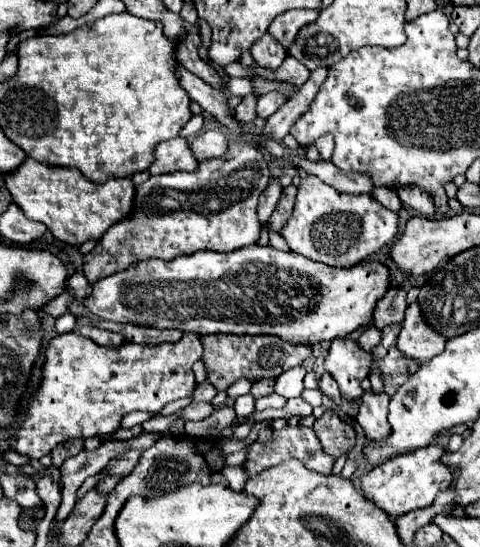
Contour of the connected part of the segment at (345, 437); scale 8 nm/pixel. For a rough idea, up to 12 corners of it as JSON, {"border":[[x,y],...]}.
{"border":[[333,409],[315,421],[323,451],[335,459],[357,441],[353,425]]}

